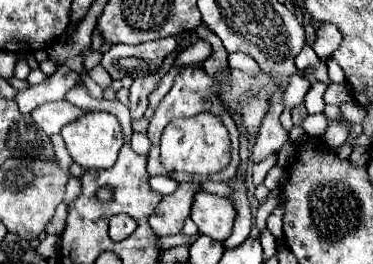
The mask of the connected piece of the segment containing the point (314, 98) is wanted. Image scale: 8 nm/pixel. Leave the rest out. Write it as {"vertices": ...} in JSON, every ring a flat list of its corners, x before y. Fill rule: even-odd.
{"vertices":[[317,80,313,82,311,92,307,92,307,96,305,96,305,106,307,106,307,112,309,112,309,114,319,114,319,112,323,112,323,108,325,108,325,100,323,100,325,90,327,90,327,84,317,82]]}

